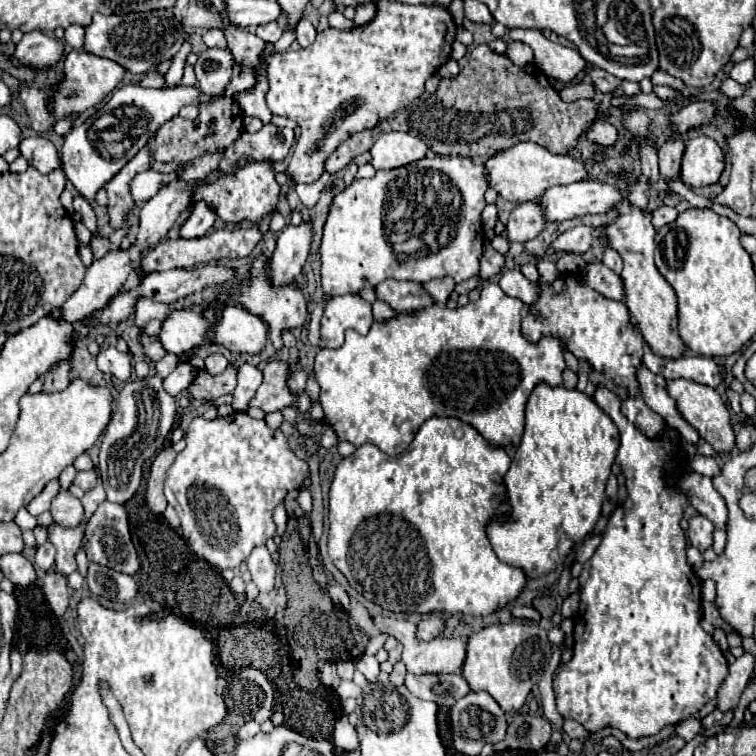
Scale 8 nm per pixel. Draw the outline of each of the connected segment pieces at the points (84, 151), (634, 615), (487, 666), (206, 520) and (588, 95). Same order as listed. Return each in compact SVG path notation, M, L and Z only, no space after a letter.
M124 85L114 91L110 101L88 117L82 125L74 127L70 135L66 135L62 147L62 169L66 177L72 181L76 191L84 195L88 201L94 201L94 195L100 187L106 185L156 133L156 129L178 115L178 111L194 103L198 99L210 99L198 87L162 87L162 89L146 89L140 85Z
M598 385L596 393L594 393L594 401L612 417L612 421L616 423L618 431L620 431L620 449L616 455L616 463L620 465L624 477L626 477L626 489L628 489L628 497L622 505L618 505L618 509L612 513L606 531L602 533L602 543L598 545L596 553L582 565L582 573L578 577L580 581L580 607L578 613L574 615L574 655L566 665L560 665L556 677L554 677L554 695L556 695L556 707L558 713L564 719L574 719L580 725L584 725L588 731L600 731L604 727L614 727L620 729L628 739L640 739L640 737L648 737L648 735L656 735L664 725L676 725L688 717L696 717L696 719L704 719L706 715L710 715L716 709L716 693L722 685L722 681L728 675L728 661L724 657L724 653L720 651L720 647L714 643L714 639L700 627L700 595L702 595L702 581L696 577L694 569L688 565L686 561L686 535L680 527L680 519L684 515L684 507L690 503L686 491L682 491L680 487L680 477L682 477L682 463L686 463L686 455L682 449L682 443L678 439L666 439L666 437L656 437L656 439L648 439L636 425L632 425L622 413L620 413L620 399L616 393L612 393L610 389Z
M496 623L474 631L466 641L466 659L462 667L462 677L468 681L472 691L490 693L502 711L516 713L532 689L532 685L542 677L544 663L550 659L550 643L546 631L530 623Z
M232 413L232 421L230 417L218 417L214 421L194 417L184 439L186 449L176 455L166 475L166 499L176 509L182 521L182 535L192 551L216 569L234 569L254 547L264 545L276 535L272 511L290 489L302 487L302 481L310 475L310 467L290 451L286 435L280 429L270 429L266 421L252 419L246 413Z
M580 82L574 85L568 85L560 89L560 97L564 101L576 101L576 99L593 99L596 94L595 87L590 83Z

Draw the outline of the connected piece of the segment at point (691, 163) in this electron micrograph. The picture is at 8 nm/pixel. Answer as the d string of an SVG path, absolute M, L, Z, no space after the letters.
M700 135L688 141L680 173L684 185L694 189L714 185L720 179L722 171L724 171L724 151L714 139Z

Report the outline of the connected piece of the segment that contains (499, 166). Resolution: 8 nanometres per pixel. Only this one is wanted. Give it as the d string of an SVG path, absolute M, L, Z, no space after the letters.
M520 141L510 149L498 151L488 161L484 161L484 173L488 175L488 185L496 189L502 199L518 203L536 201L548 187L586 179L586 169L582 163L570 155L552 155L548 149L532 141Z

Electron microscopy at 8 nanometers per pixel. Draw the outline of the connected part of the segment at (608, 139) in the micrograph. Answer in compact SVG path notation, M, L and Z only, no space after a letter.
M594 121L592 127L590 127L590 131L588 131L588 139L594 141L594 143L598 143L598 145L602 145L602 147L610 147L612 143L616 143L618 133L616 133L616 129L610 123L606 123L606 121Z

